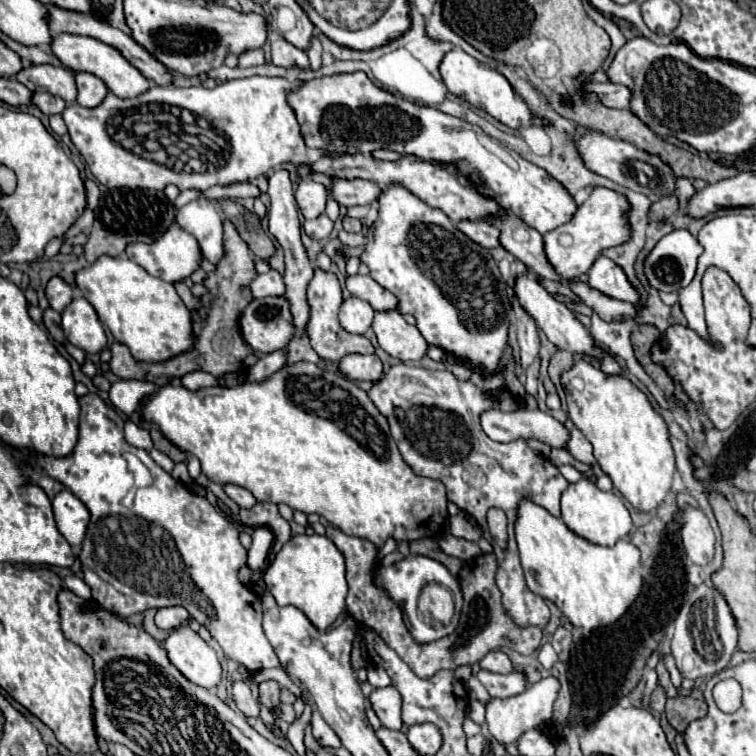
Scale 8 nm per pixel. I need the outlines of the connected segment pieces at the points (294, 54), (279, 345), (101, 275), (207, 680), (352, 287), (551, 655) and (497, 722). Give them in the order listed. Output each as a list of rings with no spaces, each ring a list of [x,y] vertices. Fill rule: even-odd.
[[[275,37],[271,41],[271,57],[273,65],[277,67],[297,67],[297,69],[309,69],[309,59],[305,51],[299,51],[297,47],[291,47],[283,37]]]
[[[283,297],[253,299],[243,309],[239,325],[245,343],[257,355],[283,349],[295,335],[287,299]]]
[[[125,255],[99,257],[93,265],[75,273],[75,283],[77,283],[79,291],[83,293],[83,297],[95,307],[101,323],[109,327],[109,331],[113,333],[113,337],[119,343],[129,347],[131,355],[137,361],[147,361],[147,363],[167,361],[179,353],[185,353],[187,347],[191,347],[191,315],[189,315],[189,309],[185,307],[185,303],[181,301],[181,297],[177,295],[175,287],[159,277],[147,275],[147,271],[143,271],[143,267],[133,263]]]
[[[189,627],[173,629],[163,647],[169,655],[169,661],[191,683],[205,689],[213,689],[221,683],[221,663],[217,651]]]
[[[347,275],[345,287],[351,295],[365,299],[375,311],[389,311],[395,309],[395,295],[391,295],[391,291],[383,289],[373,277],[368,275]]]
[[[545,643],[545,645],[539,649],[539,661],[541,661],[541,665],[543,665],[545,669],[551,669],[551,667],[557,663],[557,653],[555,653],[555,649],[553,649],[549,643]]]
[[[545,677],[541,681],[537,681],[535,685],[529,685],[523,693],[513,695],[513,697],[505,697],[505,699],[489,699],[485,705],[485,719],[489,725],[489,733],[503,745],[511,745],[515,743],[525,731],[531,729],[543,729],[549,725],[551,721],[551,711],[553,711],[553,703],[557,699],[557,691],[559,691],[559,681],[555,677]]]

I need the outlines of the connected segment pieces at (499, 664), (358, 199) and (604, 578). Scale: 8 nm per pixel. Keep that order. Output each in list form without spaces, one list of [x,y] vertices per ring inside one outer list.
[[[491,651],[491,653],[487,653],[479,661],[479,665],[481,665],[481,669],[493,671],[493,673],[511,673],[513,671],[511,659],[503,651]]]
[[[333,179],[331,193],[337,199],[337,203],[345,207],[371,205],[379,201],[383,187],[365,179]]]
[[[527,499],[519,505],[515,537],[527,587],[553,601],[575,627],[591,631],[615,625],[641,593],[639,549],[627,539],[615,543],[615,547],[589,543],[575,535],[561,519],[555,519],[543,507]]]

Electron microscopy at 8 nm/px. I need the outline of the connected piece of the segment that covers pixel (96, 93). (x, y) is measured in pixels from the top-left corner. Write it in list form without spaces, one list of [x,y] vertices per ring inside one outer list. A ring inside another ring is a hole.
[[[75,73],[75,79],[77,79],[77,89],[79,89],[77,103],[83,105],[83,107],[101,105],[101,101],[109,93],[107,85],[99,77],[95,77],[91,73]]]

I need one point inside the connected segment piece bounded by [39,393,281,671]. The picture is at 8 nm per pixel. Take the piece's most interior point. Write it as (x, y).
(159, 553)

